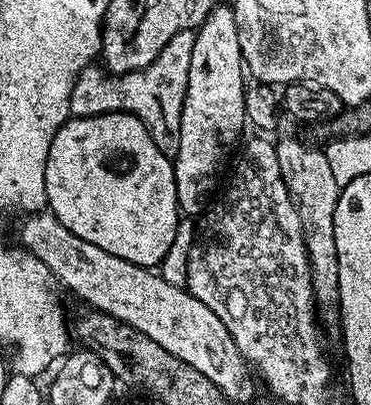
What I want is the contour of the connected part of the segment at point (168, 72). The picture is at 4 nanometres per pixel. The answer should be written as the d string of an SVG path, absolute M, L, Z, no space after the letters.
M181 31L164 45L164 49L142 71L108 77L101 66L85 67L72 85L70 98L71 116L83 119L89 115L103 115L106 111L129 111L148 129L152 141L160 153L174 157L180 149L180 121L184 109L184 97L188 89L188 65L192 65L194 31Z

